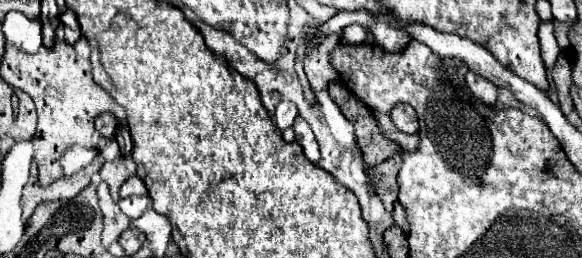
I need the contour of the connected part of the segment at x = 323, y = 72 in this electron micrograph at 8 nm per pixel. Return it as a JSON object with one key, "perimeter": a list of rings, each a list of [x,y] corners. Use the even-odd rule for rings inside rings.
{"perimeter":[[[328,34],[320,44],[306,46],[304,52],[304,72],[308,76],[308,82],[312,90],[324,90],[328,82],[338,80],[336,72],[332,72],[332,66],[328,64],[328,52],[334,48],[336,40],[340,40],[338,34]]]}

